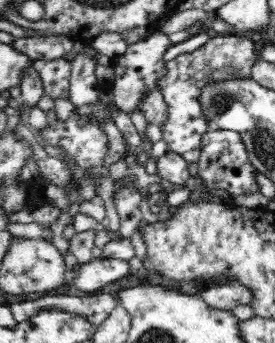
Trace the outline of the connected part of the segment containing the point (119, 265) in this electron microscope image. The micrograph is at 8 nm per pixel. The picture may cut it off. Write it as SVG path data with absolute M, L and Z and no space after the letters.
M100 257L80 263L79 268L74 273L70 285L72 284L78 290L89 294L104 288L110 282L116 282L124 276L130 276L132 268L125 260Z

